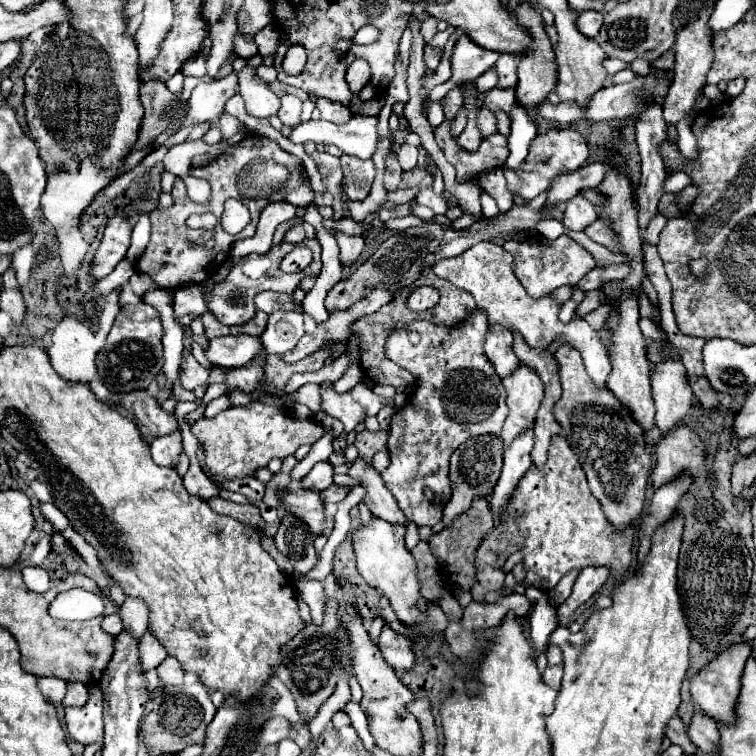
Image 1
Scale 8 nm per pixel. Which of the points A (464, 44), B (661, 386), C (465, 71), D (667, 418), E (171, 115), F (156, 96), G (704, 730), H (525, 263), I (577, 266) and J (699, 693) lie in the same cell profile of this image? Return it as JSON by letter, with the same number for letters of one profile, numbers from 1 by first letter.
{"A":1,"B":2,"C":1,"D":2,"E":3,"F":3,"G":4,"H":5,"I":5,"J":6}

